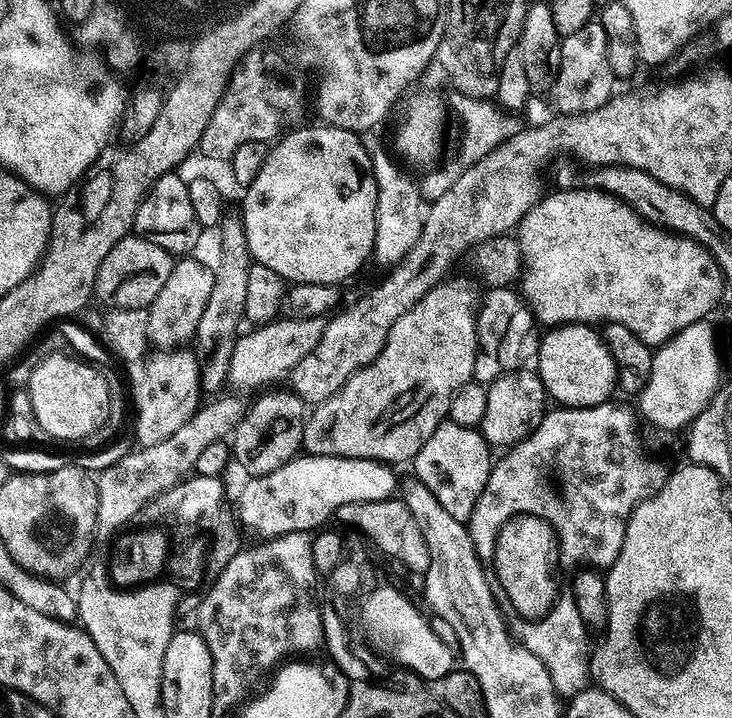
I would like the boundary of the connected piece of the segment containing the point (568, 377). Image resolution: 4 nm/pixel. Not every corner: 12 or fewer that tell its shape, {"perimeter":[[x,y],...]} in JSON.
{"perimeter":[[591,324],[539,337],[534,364],[565,408],[609,403],[614,358]]}

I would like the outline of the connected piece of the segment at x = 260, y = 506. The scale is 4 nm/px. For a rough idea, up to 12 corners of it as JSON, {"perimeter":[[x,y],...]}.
{"perimeter":[[297,454],[247,481],[239,523],[264,538],[323,529],[389,499],[387,463]]}

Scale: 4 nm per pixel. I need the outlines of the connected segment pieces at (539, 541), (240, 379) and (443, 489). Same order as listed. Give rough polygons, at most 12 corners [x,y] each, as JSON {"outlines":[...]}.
{"outlines":[[[509,517],[492,569],[513,613],[559,599],[562,555],[544,517]],[[277,318],[237,335],[227,383],[264,388],[322,338],[321,318]],[[443,422],[414,465],[438,503],[468,521],[492,473],[480,428]]]}

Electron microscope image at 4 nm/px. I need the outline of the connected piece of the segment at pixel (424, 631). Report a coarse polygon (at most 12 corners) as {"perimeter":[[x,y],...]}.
{"perimeter":[[384,584],[358,618],[373,648],[426,682],[455,651]]}

